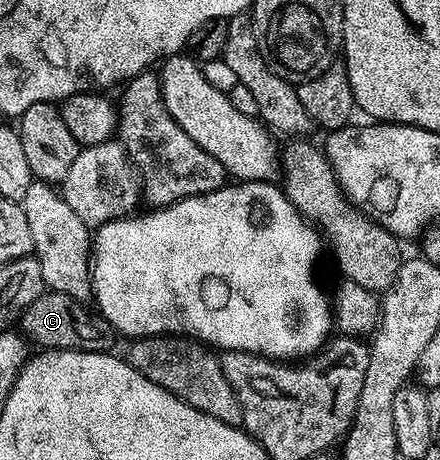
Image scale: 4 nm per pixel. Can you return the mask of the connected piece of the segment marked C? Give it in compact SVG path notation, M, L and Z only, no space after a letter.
M43 292L31 306L22 313L20 330L31 343L47 350L79 350L80 352L113 351L116 331L114 325L89 305L63 294Z

